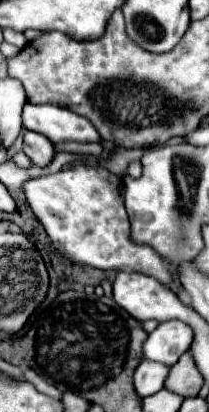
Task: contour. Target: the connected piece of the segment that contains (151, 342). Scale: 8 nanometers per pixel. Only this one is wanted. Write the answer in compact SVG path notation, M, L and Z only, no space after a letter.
M181 321L159 323L143 343L143 359L173 365L191 345L193 331Z

